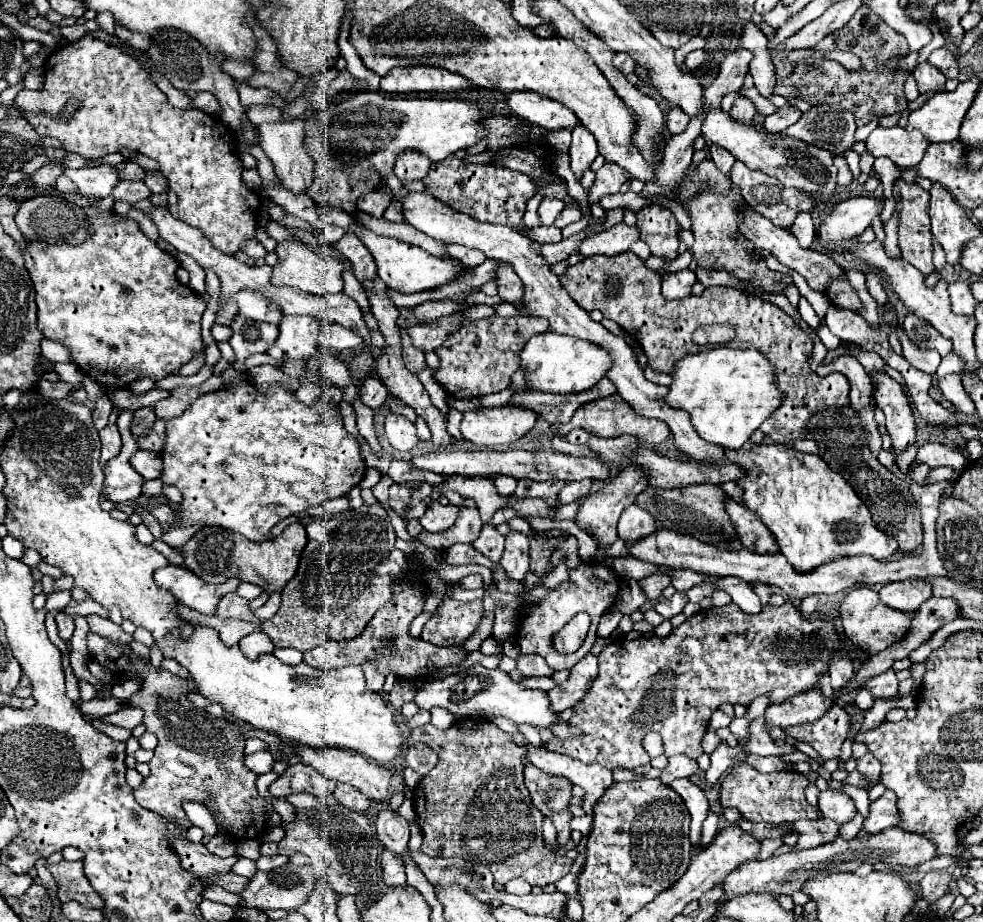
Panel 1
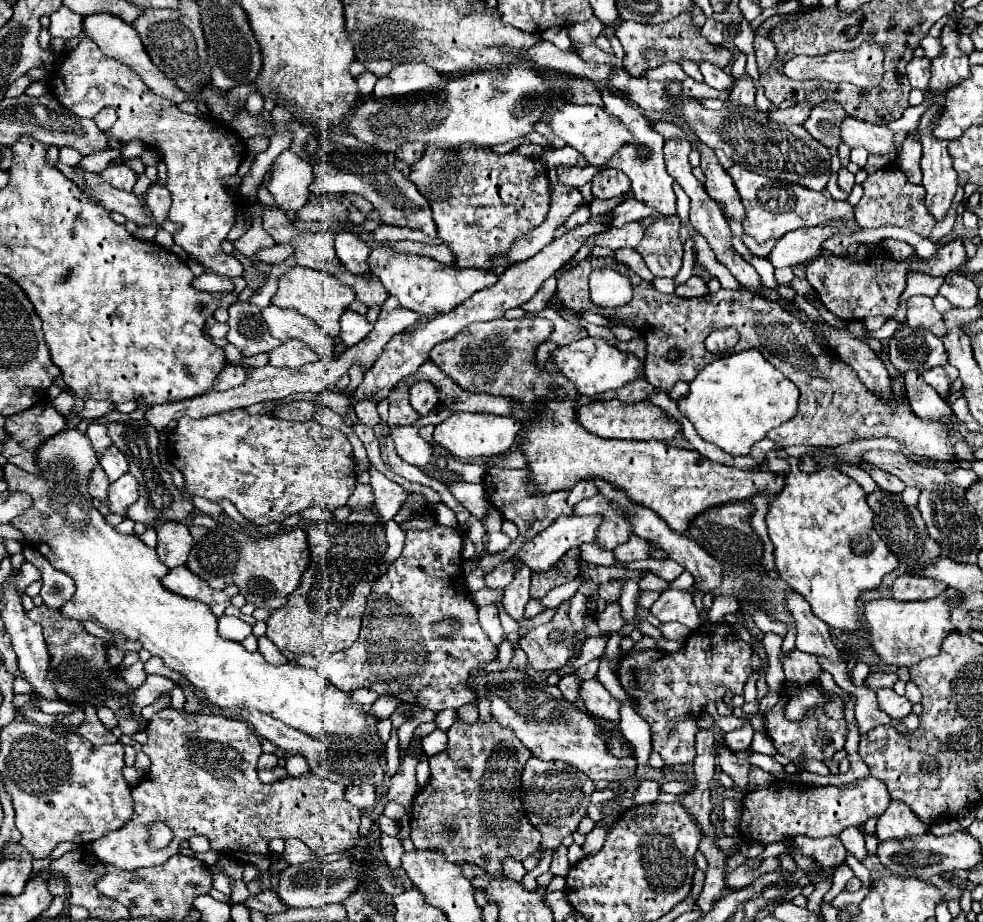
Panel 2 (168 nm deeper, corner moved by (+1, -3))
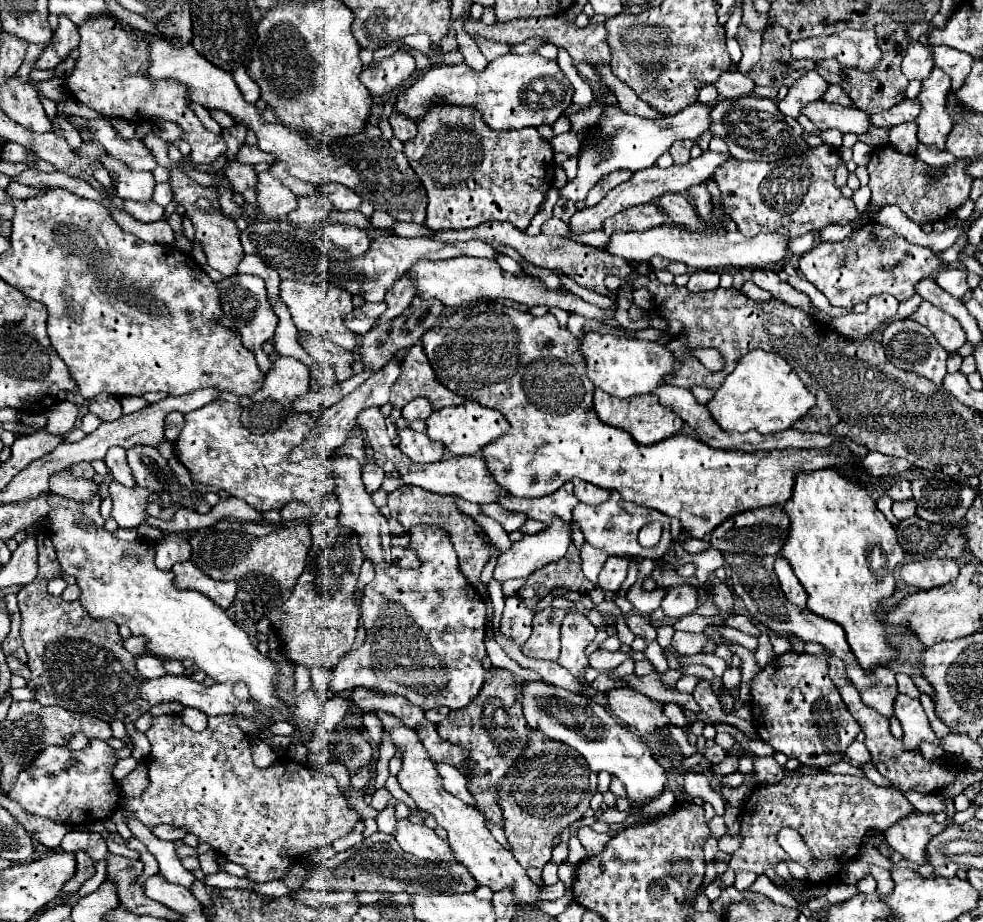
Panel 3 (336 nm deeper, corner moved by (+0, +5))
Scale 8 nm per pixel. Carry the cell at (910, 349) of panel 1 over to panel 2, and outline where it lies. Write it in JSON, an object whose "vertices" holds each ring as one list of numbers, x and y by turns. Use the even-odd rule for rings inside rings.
{"vertices":[[931,367,931,369,923,371,921,377,923,377,923,381,929,383,941,397,947,397,947,393,949,393,949,385,951,385,951,383,947,381,947,375,945,375,943,367]]}

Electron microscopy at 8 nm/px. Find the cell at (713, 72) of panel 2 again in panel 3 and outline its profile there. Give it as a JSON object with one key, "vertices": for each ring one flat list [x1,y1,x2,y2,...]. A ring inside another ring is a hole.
{"vertices":[[730,71,722,73,722,77,714,85,724,99,738,99,742,95,750,95,756,87,750,77,740,75,740,73,730,73]]}

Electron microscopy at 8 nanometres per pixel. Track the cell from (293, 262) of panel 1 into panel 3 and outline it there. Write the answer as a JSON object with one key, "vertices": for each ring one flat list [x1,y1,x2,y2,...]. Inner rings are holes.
{"vertices":[[282,281,282,283,280,283,280,299,288,305,288,311,292,313,294,325,296,325,298,329,308,331,308,333,322,335,322,337,330,339,332,343,340,345,340,347,346,349,346,351,354,351,354,349,356,349,356,345,358,345,358,335,344,327,344,317,354,309,354,305,352,305,352,295,346,293,344,289,340,289,340,287,336,287,336,285,324,287,324,285,320,285,320,283,308,285,308,283,296,283,296,281],[338,311,340,311,340,321,338,321],[338,323,340,323,340,329,338,329],[342,329,344,329,344,331,342,331]]}

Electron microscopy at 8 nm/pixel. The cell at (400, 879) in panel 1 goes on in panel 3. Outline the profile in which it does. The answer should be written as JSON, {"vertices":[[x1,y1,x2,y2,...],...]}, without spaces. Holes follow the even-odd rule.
{"vertices":[[390,799,388,801,388,807,384,811,378,813,376,817,376,823,378,823,378,831,382,833,394,833,394,827,396,827,396,817,394,817,394,805,398,801,396,799]]}

